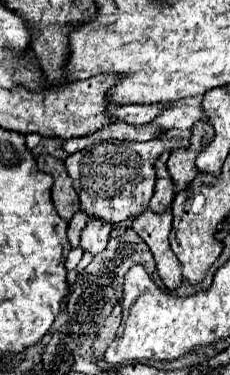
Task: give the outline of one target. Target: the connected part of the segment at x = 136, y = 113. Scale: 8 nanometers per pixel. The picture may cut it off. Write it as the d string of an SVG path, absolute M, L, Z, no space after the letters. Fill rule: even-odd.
M130 104L130 106L118 106L114 116L120 122L128 122L128 124L146 124L150 120L154 120L164 108L168 108L166 104Z

